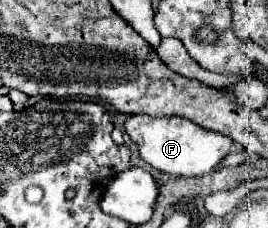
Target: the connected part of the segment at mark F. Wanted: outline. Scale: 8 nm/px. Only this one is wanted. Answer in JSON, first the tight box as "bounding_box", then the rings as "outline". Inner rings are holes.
{"bounding_box":[125,115,233,177],"outline":[[[129,115],[125,121],[125,133],[139,147],[141,157],[157,171],[179,175],[179,177],[201,177],[209,175],[229,155],[233,139],[215,131],[207,131],[185,117],[151,117],[151,115]]]}

